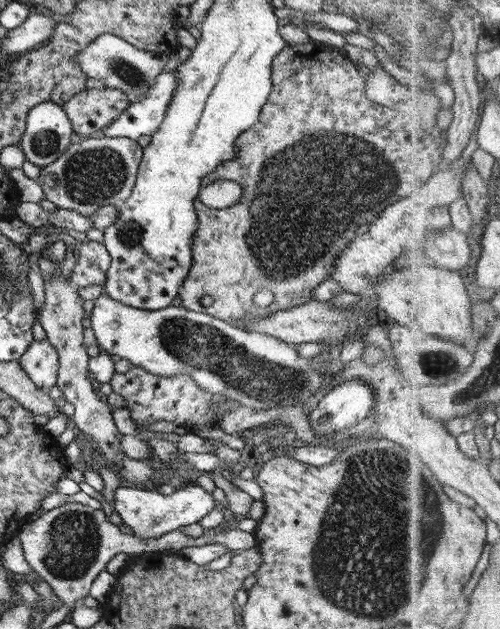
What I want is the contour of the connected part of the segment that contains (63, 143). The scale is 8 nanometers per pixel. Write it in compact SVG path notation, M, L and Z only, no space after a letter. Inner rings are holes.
M36 104L27 113L18 144L24 158L38 167L51 164L69 145L71 123L58 104Z

